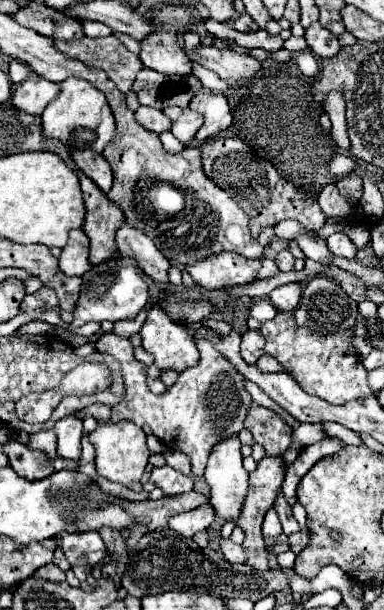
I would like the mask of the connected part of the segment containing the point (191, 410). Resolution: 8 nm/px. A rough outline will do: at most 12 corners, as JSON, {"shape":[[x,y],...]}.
{"shape":[[129,338],[95,348],[123,368],[107,422],[149,424],[203,476],[211,446],[243,430],[251,394],[201,340],[201,362],[159,396]]}

